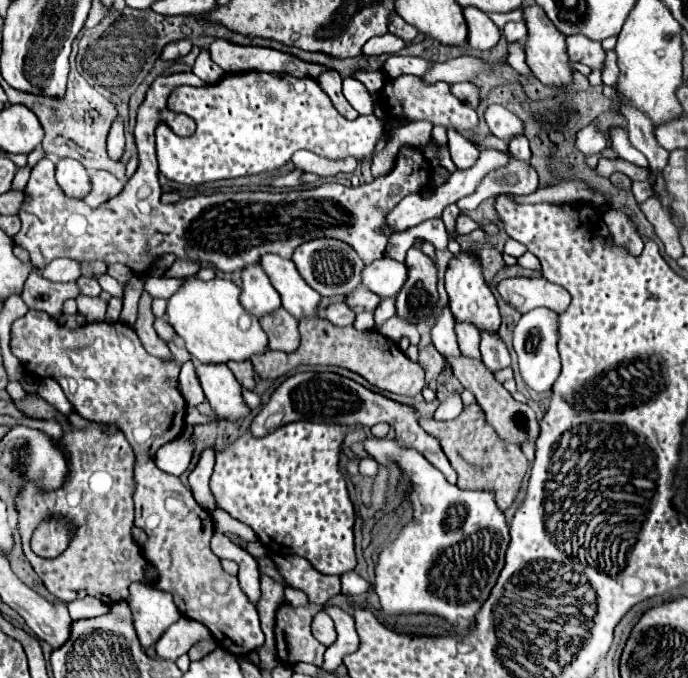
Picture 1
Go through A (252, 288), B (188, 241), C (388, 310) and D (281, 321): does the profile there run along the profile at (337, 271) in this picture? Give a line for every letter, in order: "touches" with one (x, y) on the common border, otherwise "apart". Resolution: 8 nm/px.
A: apart
B: touches (334, 238)
C: apart
D: apart

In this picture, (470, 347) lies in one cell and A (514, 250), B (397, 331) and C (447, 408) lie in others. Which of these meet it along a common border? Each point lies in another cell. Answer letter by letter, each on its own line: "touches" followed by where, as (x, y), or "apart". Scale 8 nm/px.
A: apart
B: apart
C: apart

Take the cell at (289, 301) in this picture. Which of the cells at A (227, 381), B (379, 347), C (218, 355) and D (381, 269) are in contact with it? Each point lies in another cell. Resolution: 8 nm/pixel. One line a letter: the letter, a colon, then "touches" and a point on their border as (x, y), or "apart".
A: apart
B: touches (309, 316)
C: apart
D: apart

